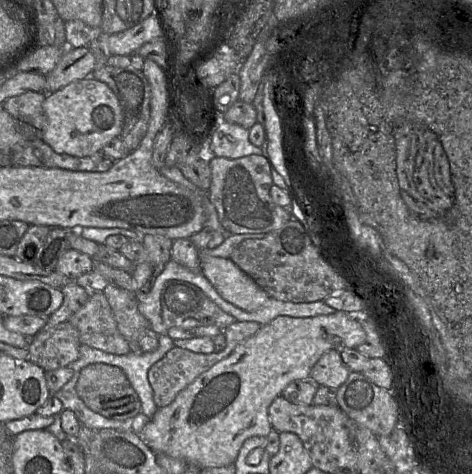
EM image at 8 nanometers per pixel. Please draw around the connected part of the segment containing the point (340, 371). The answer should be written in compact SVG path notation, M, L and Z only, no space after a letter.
M331 349L325 352L316 362L309 380L317 386L323 385L332 391L337 391L347 380L350 372L338 351Z

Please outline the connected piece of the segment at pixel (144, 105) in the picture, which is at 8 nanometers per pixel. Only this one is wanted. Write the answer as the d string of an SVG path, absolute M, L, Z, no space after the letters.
M110 65L95 69L91 76L94 79L107 84L117 97L122 110L123 121L120 139L126 150L128 152L133 152L139 147L148 128L151 105L151 88L149 81L144 76L142 70L137 70L133 67L119 68Z

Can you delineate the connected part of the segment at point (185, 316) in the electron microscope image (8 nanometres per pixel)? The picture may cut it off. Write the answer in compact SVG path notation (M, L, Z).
M170 280L160 296L161 316L167 330L213 325L224 331L236 319L219 308L200 288L189 282Z

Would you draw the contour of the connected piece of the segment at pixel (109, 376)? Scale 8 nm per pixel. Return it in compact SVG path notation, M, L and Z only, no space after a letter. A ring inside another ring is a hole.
M104 363L90 364L80 371L76 393L84 404L113 421L125 421L141 413L141 402L125 373L116 366Z

